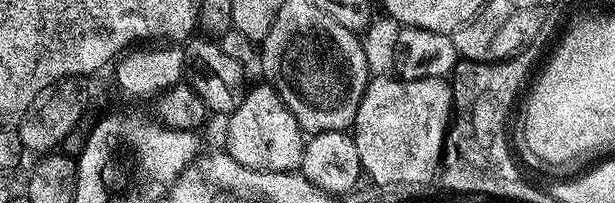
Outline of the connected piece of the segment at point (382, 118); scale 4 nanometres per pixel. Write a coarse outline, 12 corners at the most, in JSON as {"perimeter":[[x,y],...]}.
{"perimeter":[[374,77],[351,126],[374,185],[427,183],[453,90]]}

